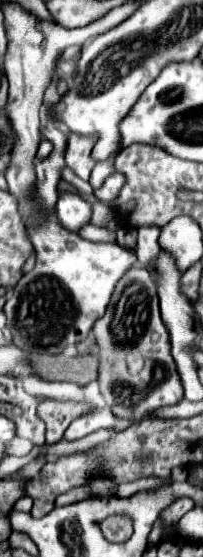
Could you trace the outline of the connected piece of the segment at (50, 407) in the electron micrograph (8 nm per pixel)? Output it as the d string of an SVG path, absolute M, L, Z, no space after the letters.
M43 400L39 406L39 416L47 424L47 444L55 444L63 438L67 426L79 418L81 414L89 412L91 404L77 404L77 402L55 402Z

